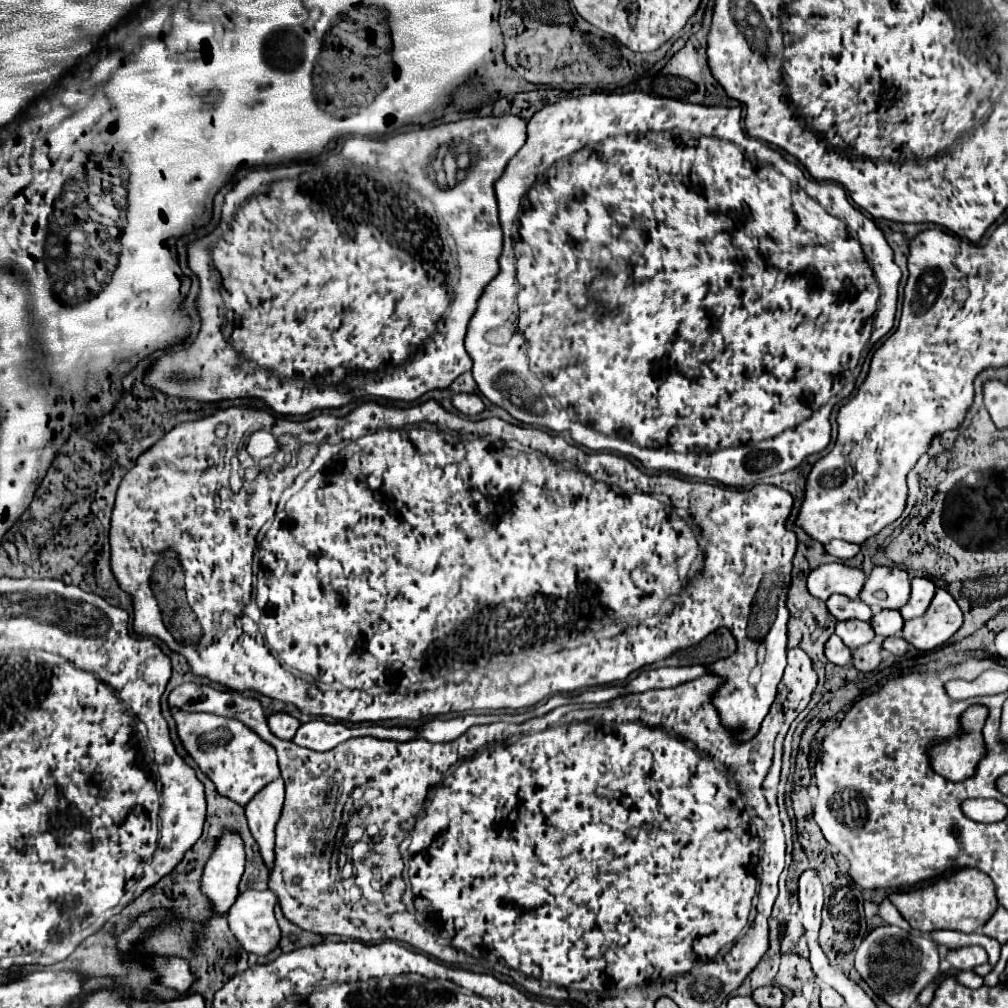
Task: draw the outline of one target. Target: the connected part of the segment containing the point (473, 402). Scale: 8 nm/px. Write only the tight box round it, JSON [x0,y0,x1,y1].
[451,393,483,417]

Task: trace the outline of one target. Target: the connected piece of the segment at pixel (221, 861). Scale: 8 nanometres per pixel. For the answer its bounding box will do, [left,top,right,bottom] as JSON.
[201,827,245,915]

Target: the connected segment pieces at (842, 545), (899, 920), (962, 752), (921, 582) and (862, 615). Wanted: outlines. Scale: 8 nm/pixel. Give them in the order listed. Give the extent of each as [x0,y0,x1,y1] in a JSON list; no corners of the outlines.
[[825,541,859,559],[865,899,909,929],[931,707,987,781],[899,577,935,619],[825,595,871,621]]

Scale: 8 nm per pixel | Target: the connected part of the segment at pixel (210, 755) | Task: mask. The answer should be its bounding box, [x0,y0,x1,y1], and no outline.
[173,711,281,805]

